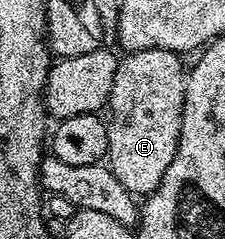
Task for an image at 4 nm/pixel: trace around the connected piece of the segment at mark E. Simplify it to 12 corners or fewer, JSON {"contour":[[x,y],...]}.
{"contour":[[123,54],[108,104],[108,166],[135,197],[180,141],[180,55]]}

